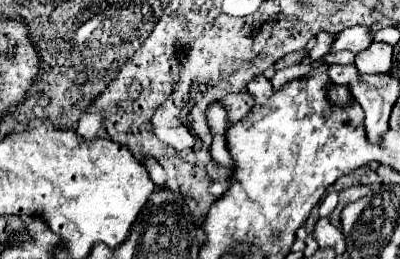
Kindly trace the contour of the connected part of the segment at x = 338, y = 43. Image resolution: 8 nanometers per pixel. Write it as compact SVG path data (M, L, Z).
M357 25L357 27L349 27L349 29L341 31L341 33L337 33L337 39L335 39L333 47L331 47L331 53L341 51L341 49L359 53L359 51L365 51L371 43L373 43L373 33L367 27Z

